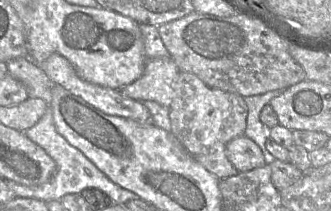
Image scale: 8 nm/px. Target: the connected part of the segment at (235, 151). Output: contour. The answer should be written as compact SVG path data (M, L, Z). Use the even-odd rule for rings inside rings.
M245 135L230 140L225 154L238 172L246 172L265 166L264 155L260 147Z

